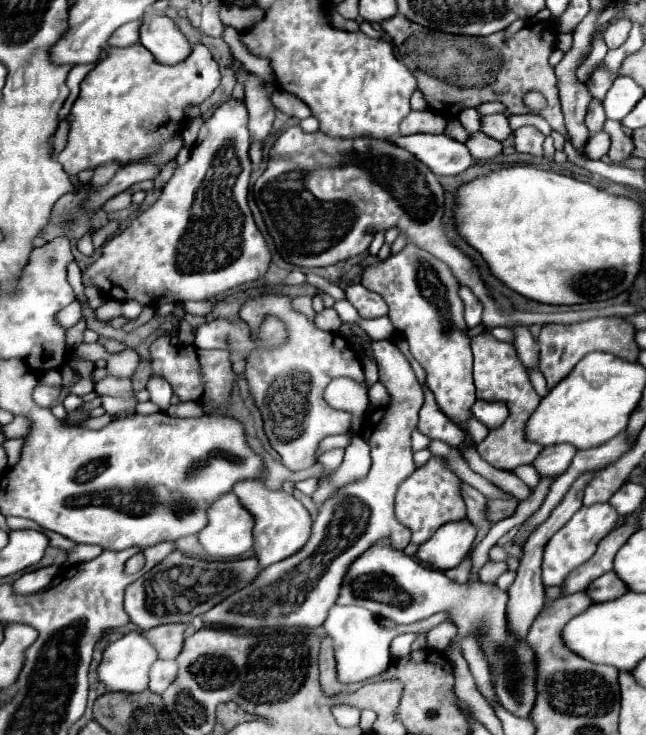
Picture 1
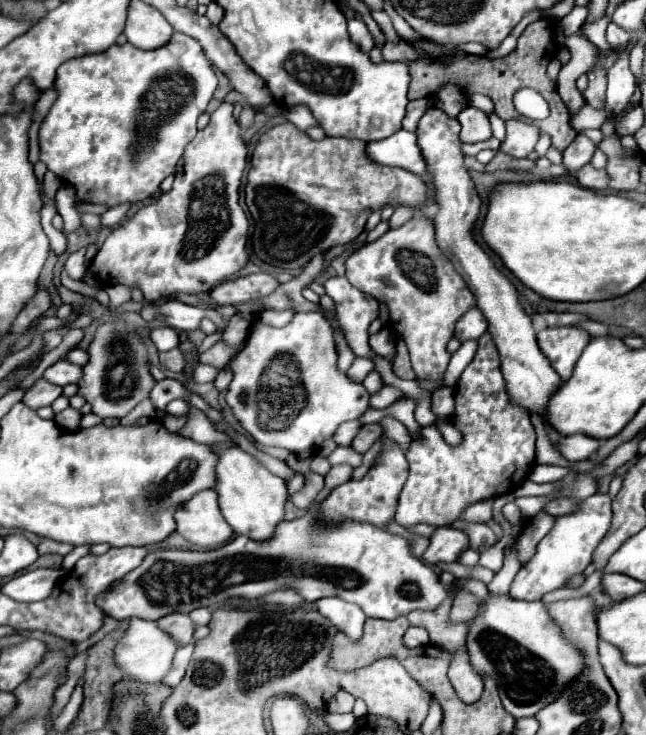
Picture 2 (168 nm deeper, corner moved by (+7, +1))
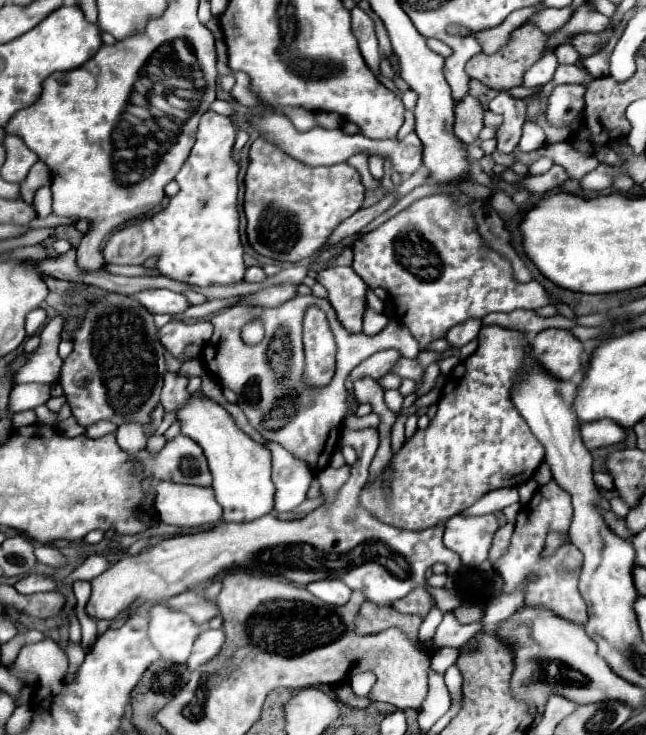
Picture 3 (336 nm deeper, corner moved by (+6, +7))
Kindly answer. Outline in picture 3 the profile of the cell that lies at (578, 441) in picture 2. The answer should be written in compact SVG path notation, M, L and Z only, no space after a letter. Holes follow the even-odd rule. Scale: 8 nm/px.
M596 420L596 422L582 424L580 434L582 434L582 440L588 450L612 446L612 444L618 444L626 438L624 428L618 426L616 422L610 422L610 420Z

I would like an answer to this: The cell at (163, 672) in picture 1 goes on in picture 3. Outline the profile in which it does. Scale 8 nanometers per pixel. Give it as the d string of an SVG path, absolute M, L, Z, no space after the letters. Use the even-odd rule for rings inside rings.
M206 630L198 636L198 640L194 642L192 648L192 656L188 662L194 664L194 668L202 662L208 662L224 644L224 632L222 630Z

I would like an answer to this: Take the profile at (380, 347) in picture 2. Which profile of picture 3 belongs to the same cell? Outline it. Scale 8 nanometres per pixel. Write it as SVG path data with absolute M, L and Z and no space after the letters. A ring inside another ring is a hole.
M368 308L366 318L364 318L364 334L378 334L386 328L386 324L390 322L390 318L386 314L376 314L372 308Z

